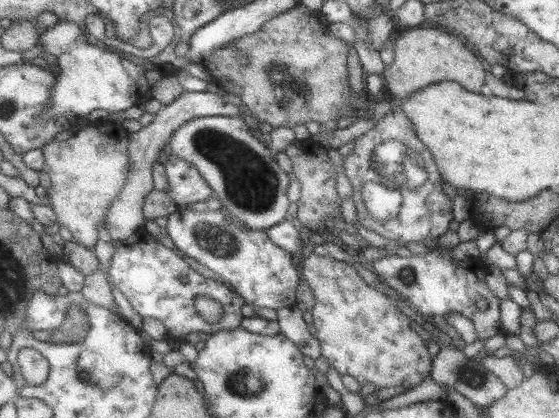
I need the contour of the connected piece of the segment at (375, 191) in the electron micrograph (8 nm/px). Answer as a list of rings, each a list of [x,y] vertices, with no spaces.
[[[365,182],[363,197],[367,209],[379,221],[389,221],[399,215],[399,209],[404,202],[404,194],[397,188],[391,188],[381,182]]]

